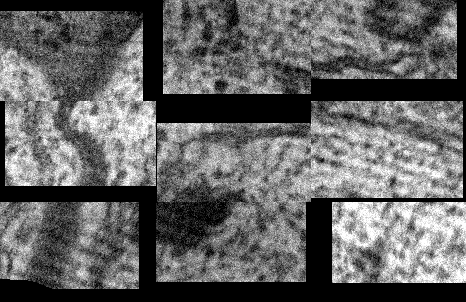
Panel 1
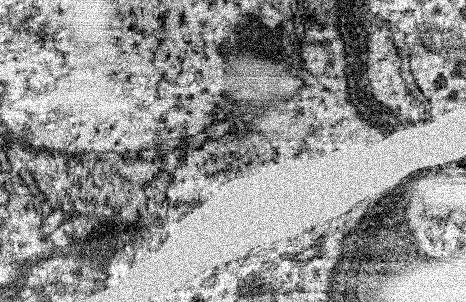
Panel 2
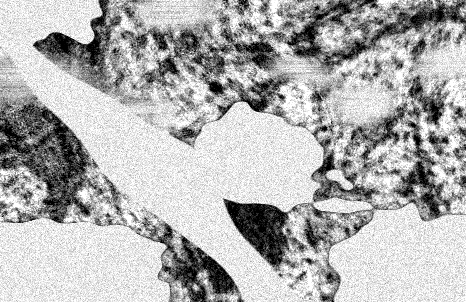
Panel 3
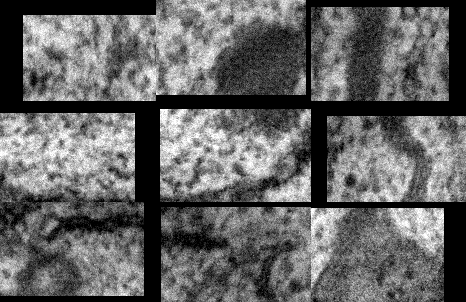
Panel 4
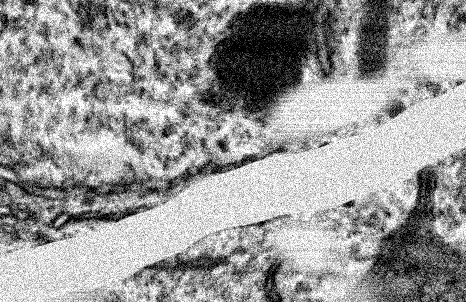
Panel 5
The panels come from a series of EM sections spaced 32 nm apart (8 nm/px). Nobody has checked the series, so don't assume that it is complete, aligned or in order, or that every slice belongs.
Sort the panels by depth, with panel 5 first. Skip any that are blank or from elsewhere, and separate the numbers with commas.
5, 4, 1, 3, 2

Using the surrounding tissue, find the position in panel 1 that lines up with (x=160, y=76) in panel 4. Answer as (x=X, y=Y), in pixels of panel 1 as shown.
(x=285, y=203)

